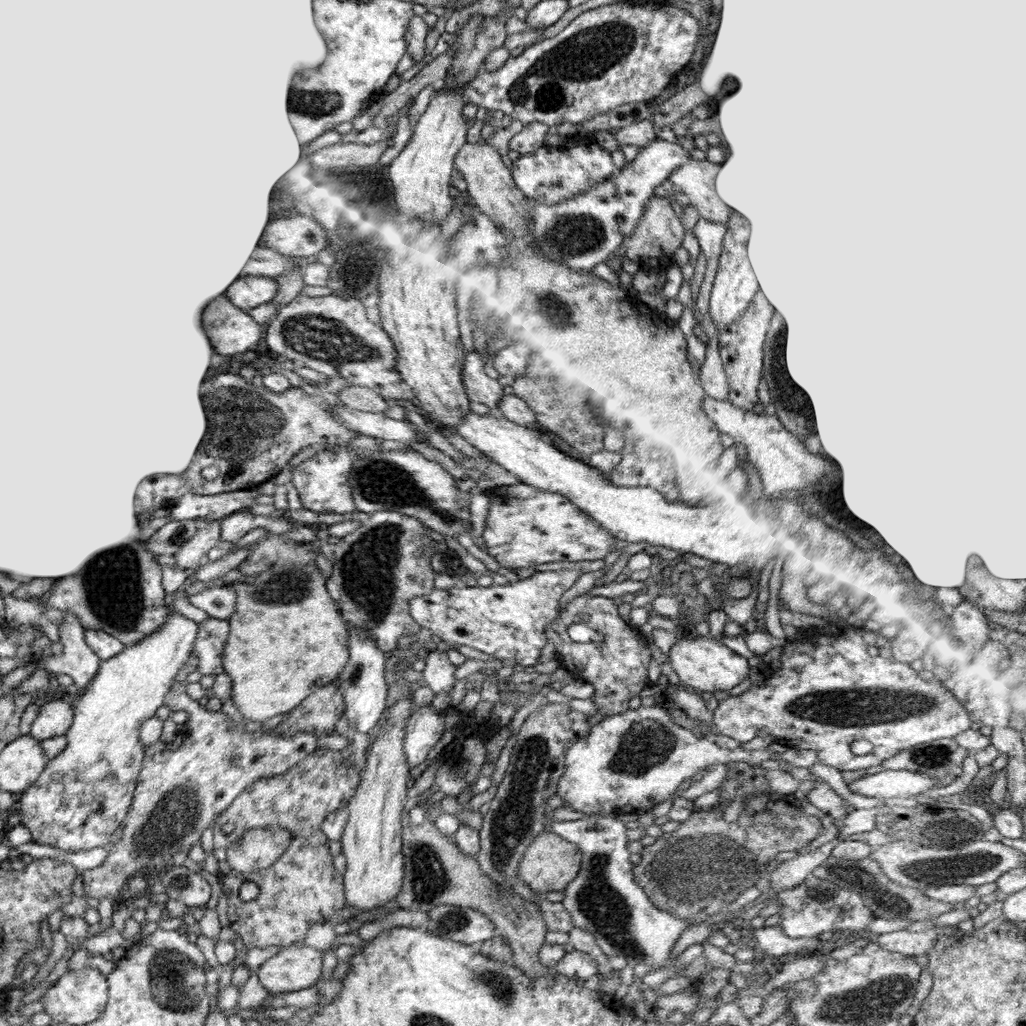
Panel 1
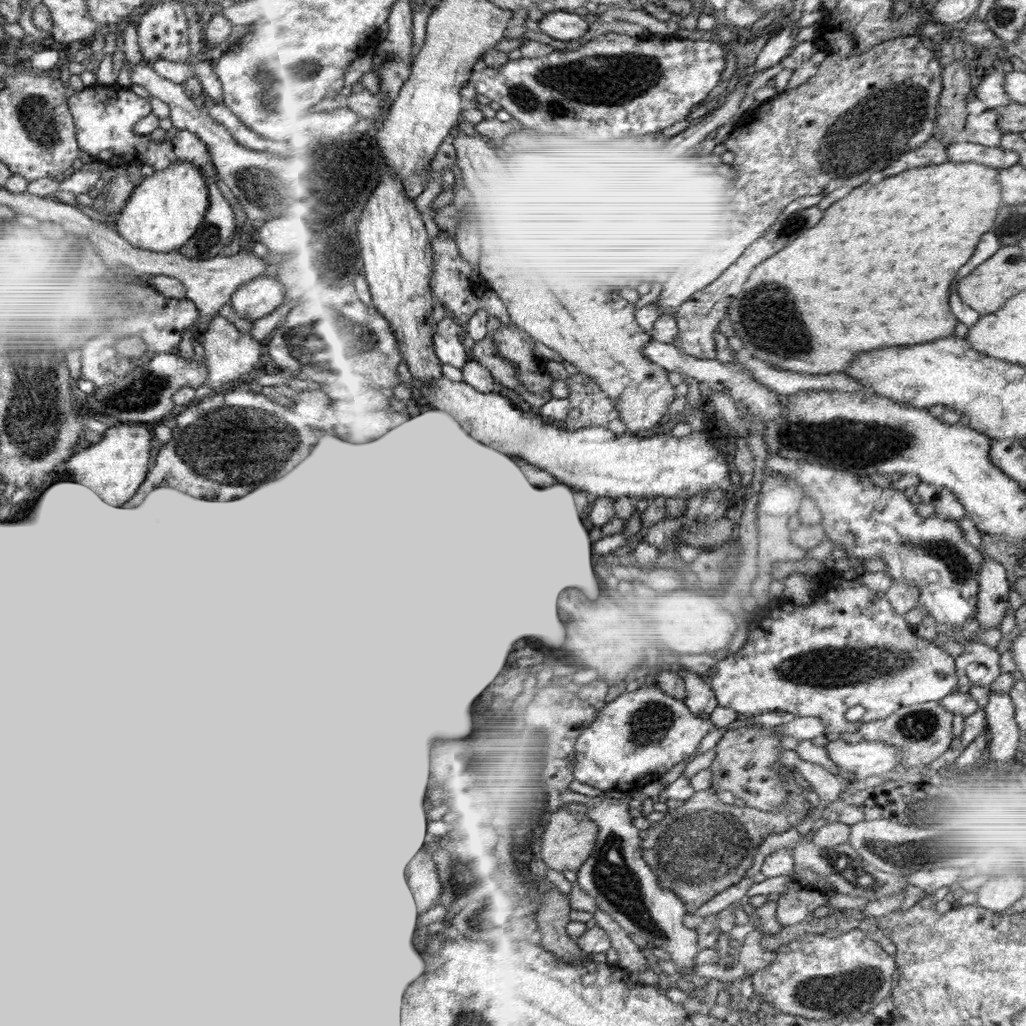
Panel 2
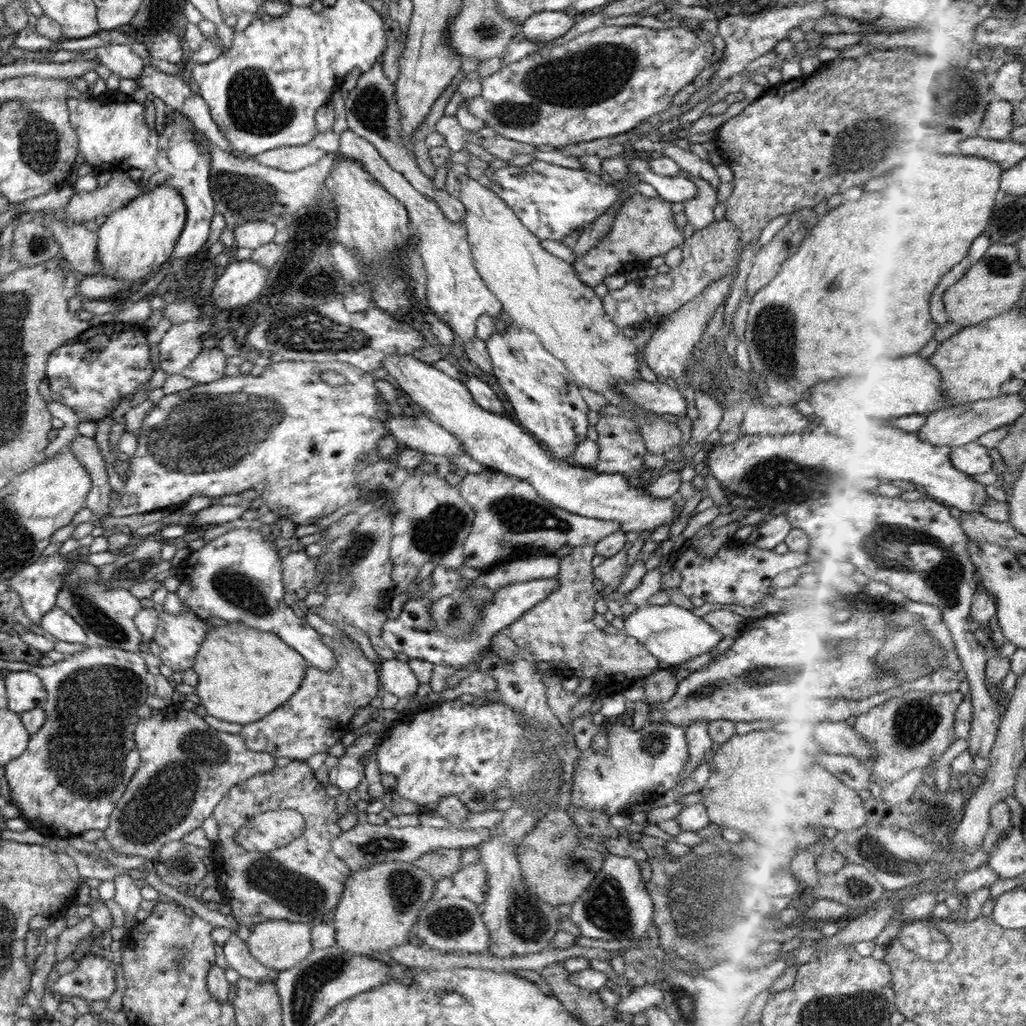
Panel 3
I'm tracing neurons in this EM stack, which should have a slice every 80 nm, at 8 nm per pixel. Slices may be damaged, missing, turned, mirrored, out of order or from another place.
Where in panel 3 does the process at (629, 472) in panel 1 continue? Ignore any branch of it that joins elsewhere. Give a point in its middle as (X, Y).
(621, 449)

